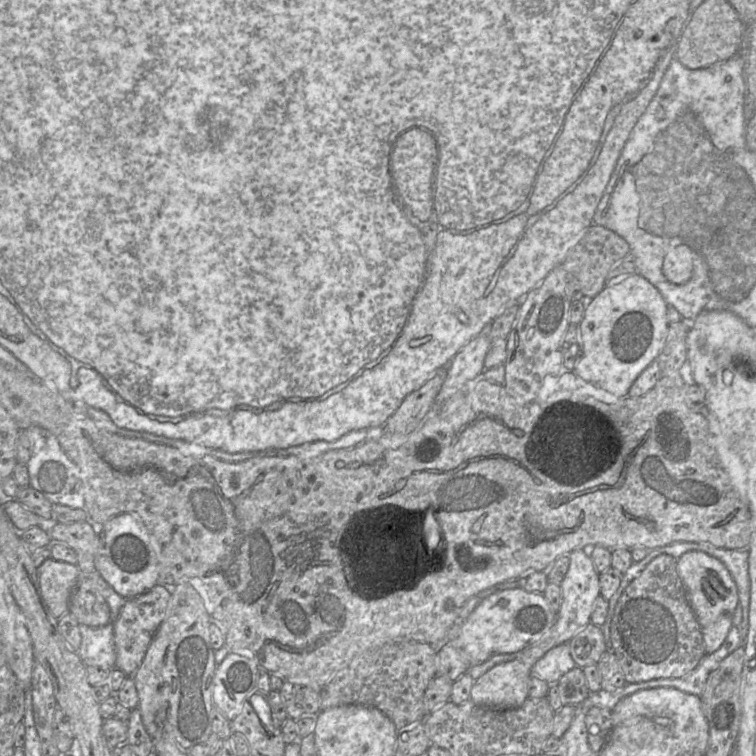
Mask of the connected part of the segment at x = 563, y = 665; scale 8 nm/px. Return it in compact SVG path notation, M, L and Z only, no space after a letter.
M568 643L560 644L546 652L531 669L531 676L555 684L562 675L576 667Z

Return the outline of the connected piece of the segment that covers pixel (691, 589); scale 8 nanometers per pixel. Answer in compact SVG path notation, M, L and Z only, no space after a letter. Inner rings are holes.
M692 550L677 559L677 570L690 606L700 624L706 653L716 651L726 639L736 606L738 590L726 566L716 557Z

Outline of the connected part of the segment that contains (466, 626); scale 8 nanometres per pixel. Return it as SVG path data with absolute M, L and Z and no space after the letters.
M522 588L498 591L484 600L459 623L461 648L471 665L479 664L496 654L511 654L539 641L553 626L556 615L541 593L530 593Z

